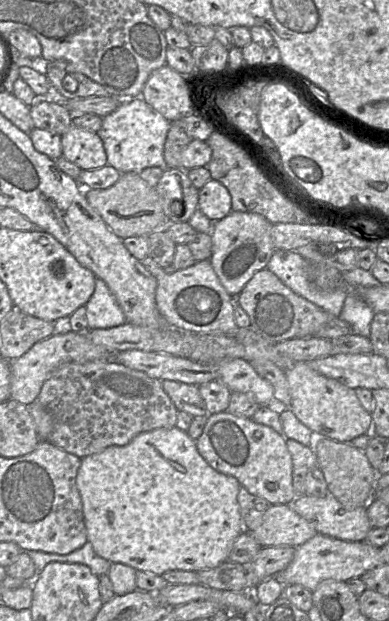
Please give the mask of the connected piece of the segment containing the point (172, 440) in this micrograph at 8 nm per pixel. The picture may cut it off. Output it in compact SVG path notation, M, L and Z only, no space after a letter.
M175 427L157 428L136 435L128 444L109 446L99 453L81 458L76 476L76 485L81 496L87 539L97 555L111 563L121 563L133 567L137 571L153 572L162 575L169 570L195 571L213 569L225 562L237 537L244 527L238 504L240 483L236 478L216 471L200 455L196 442L187 432Z

